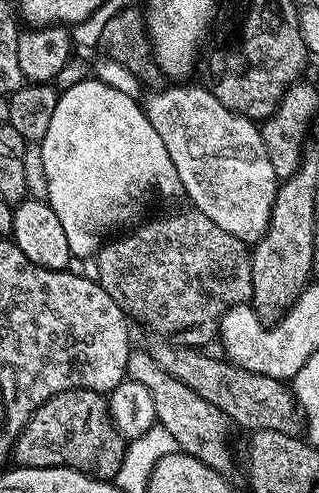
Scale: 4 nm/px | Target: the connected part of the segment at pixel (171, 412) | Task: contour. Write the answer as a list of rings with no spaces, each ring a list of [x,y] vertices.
[[[131,350],[128,357],[126,373],[129,378],[136,380],[144,389],[148,389],[154,398],[154,418],[157,426],[168,429],[176,441],[176,445],[187,455],[194,455],[204,465],[226,473],[233,465],[234,459],[230,456],[230,447],[226,444],[226,434],[232,430],[231,419],[208,401],[200,397],[184,383],[170,376],[153,360],[149,350]]]

